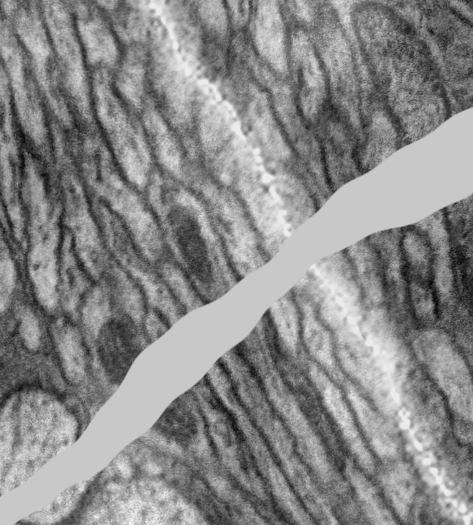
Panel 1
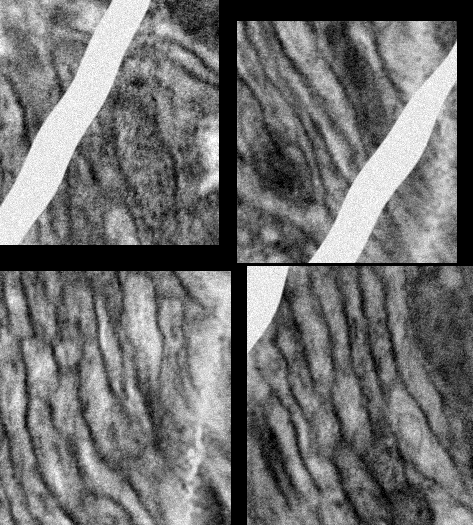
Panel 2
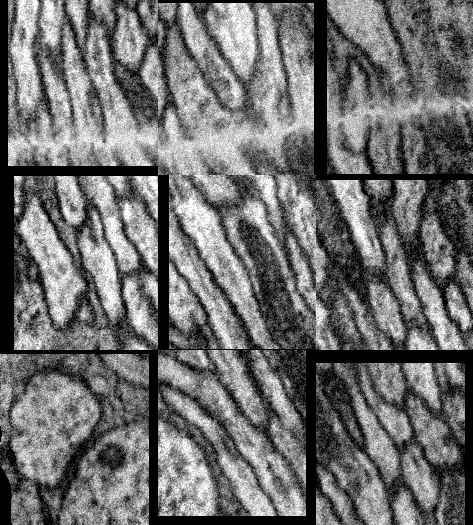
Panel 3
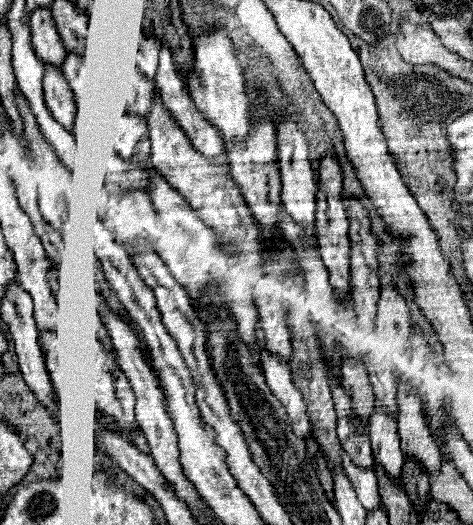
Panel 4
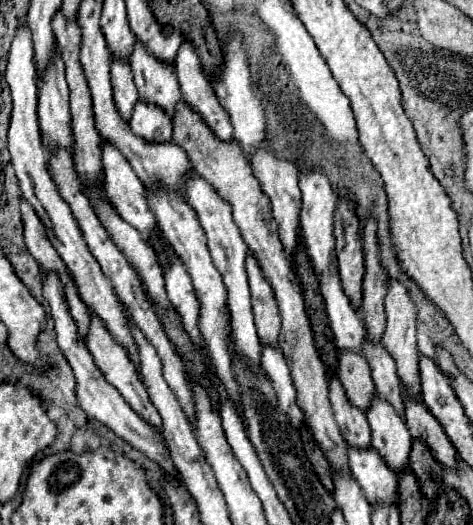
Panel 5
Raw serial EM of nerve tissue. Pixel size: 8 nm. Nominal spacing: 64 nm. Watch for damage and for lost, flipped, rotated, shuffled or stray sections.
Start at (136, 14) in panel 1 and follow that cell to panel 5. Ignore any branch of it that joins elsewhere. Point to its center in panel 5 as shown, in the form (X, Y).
(156, 82)

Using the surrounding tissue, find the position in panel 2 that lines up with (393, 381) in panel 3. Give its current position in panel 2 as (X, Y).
(331, 442)

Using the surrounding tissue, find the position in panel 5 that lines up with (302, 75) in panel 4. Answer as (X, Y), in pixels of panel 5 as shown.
(311, 55)

